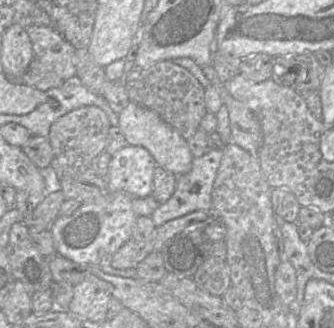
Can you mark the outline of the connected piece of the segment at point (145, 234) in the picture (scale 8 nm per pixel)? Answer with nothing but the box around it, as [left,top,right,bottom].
[110,216,155,269]

